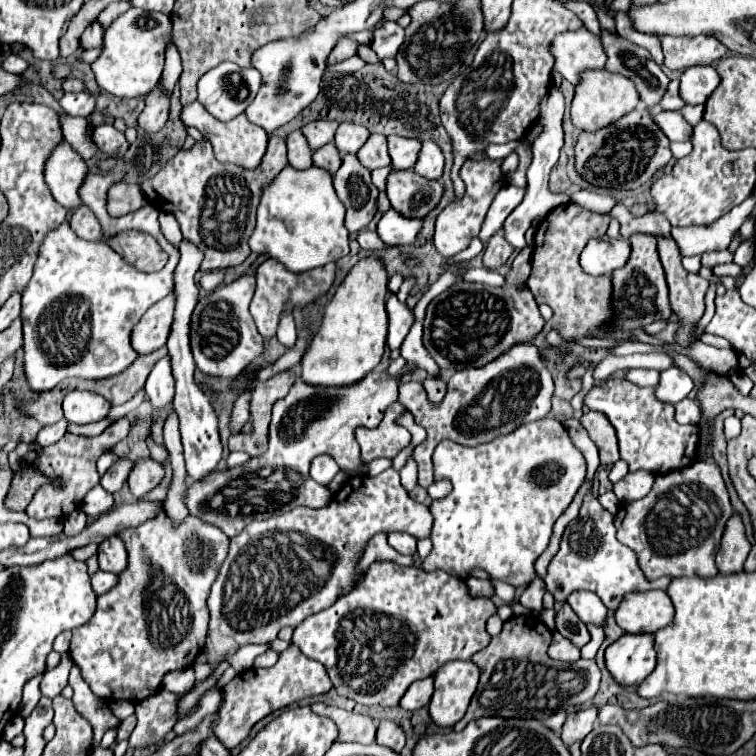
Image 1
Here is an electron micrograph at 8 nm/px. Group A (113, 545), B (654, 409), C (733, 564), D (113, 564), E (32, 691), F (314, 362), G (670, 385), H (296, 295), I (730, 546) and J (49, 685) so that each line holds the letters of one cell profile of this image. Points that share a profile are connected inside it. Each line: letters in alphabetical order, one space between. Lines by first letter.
A D
B
C I
E
F
G
H
J

